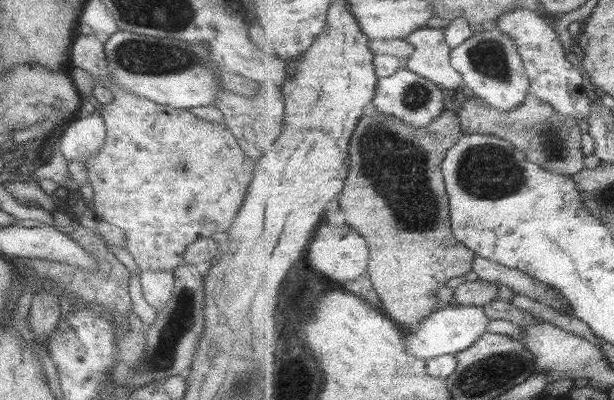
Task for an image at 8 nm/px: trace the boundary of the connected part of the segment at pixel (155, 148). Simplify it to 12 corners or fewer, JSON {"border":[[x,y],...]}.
{"border":[[103,43],[67,68],[109,89],[85,162],[96,218],[139,270],[221,237],[247,184],[233,134],[112,84]]}

